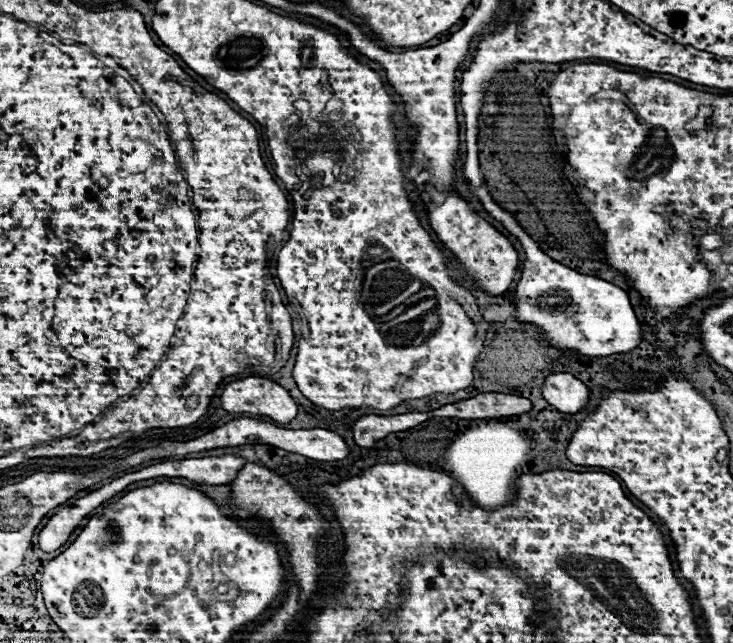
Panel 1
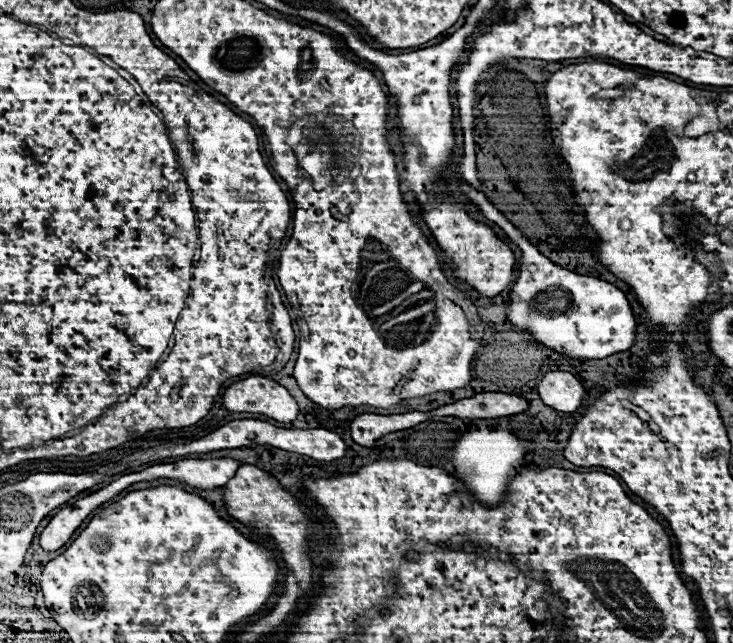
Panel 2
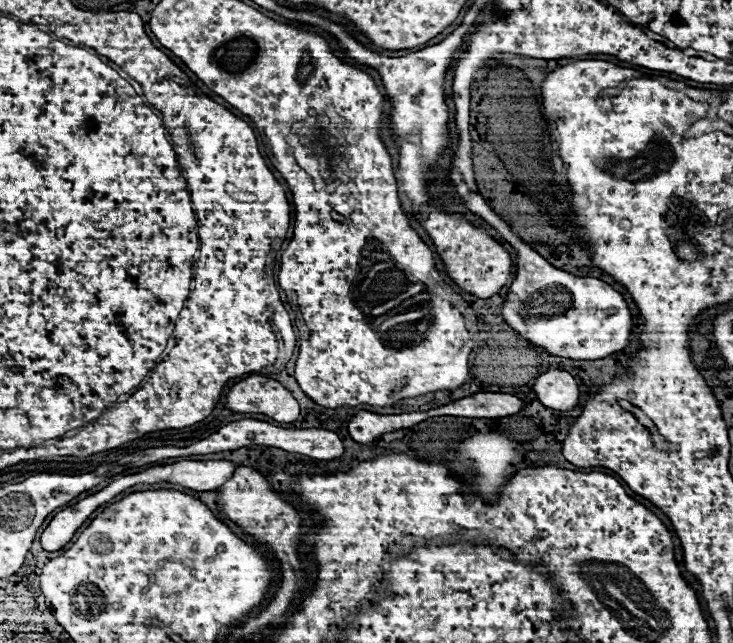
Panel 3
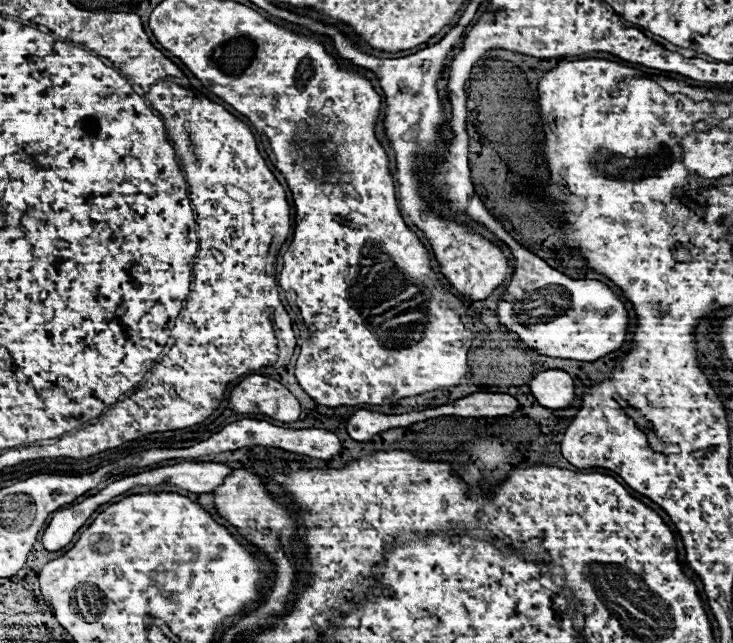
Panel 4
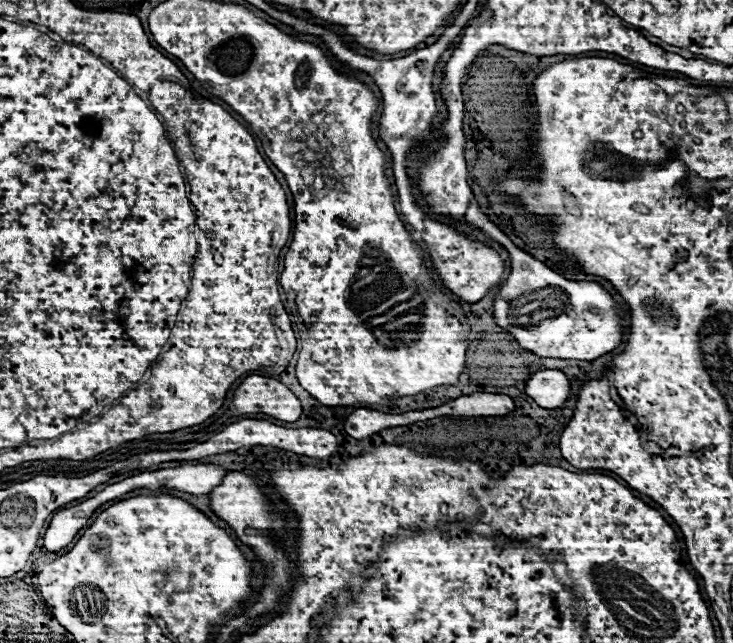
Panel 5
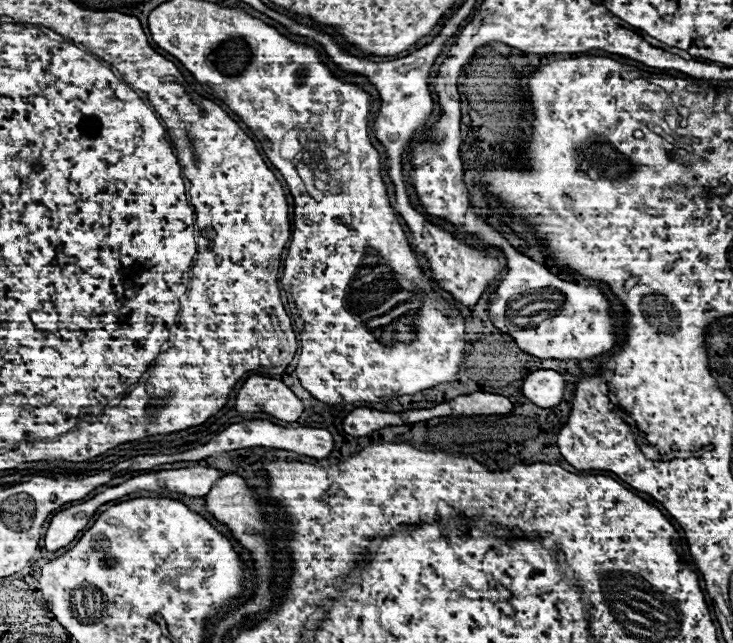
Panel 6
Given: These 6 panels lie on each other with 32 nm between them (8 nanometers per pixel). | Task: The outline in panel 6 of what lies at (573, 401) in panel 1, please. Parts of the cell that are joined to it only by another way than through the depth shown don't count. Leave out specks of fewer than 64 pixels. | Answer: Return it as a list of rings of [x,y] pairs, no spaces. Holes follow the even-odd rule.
[[[536,370],[524,378],[522,392],[540,408],[554,408],[564,400],[566,382],[556,370]]]

